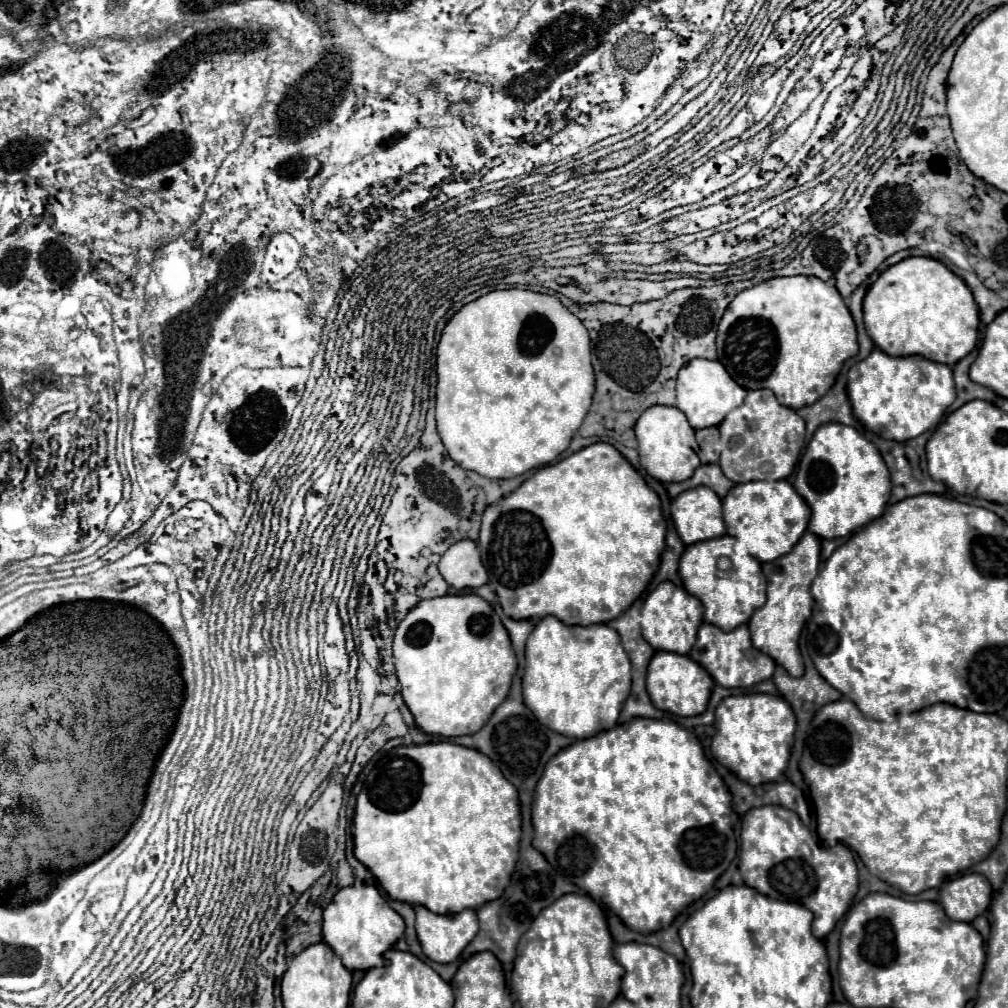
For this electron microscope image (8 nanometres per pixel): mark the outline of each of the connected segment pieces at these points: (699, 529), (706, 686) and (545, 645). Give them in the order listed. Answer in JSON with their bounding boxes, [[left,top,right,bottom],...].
[[671,486,725,546],[647,652,713,716],[523,616,631,738]]

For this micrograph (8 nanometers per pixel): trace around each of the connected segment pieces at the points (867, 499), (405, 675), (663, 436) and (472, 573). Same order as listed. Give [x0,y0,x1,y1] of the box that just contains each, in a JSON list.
[[793,422,891,538],[393,594,517,734],[635,406,701,482],[439,538,487,590]]

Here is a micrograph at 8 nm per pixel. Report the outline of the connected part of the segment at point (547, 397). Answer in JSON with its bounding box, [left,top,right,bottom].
[437,288,595,480]

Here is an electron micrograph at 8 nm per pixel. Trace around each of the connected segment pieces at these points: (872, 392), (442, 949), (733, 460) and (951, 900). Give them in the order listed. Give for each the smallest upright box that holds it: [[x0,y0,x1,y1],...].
[[847,348,955,442],[415,906,479,964],[719,388,805,482],[939,874,991,922]]

